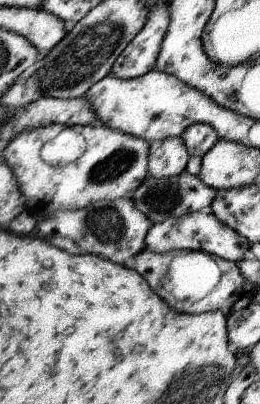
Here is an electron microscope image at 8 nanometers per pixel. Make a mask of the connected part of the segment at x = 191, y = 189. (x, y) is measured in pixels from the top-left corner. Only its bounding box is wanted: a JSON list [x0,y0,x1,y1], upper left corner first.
[129,170,217,225]

